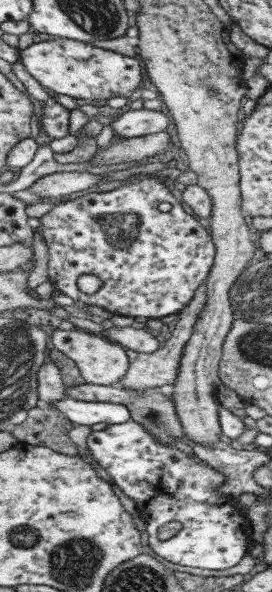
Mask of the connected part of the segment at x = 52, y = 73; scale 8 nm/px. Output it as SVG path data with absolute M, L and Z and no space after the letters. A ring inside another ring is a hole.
M51 38L23 49L21 56L29 73L43 87L74 100L105 100L118 96L128 99L145 82L141 78L142 66L137 57L127 58L80 40Z

